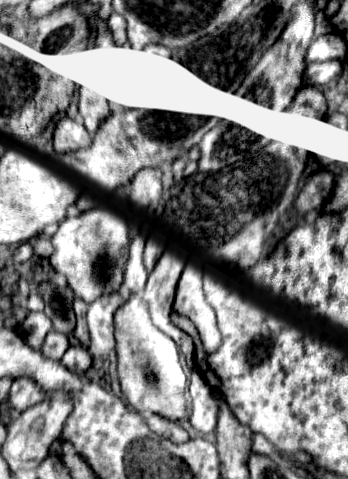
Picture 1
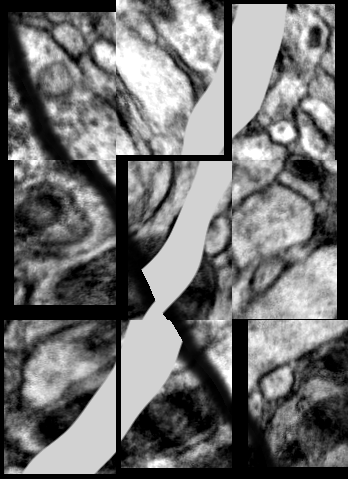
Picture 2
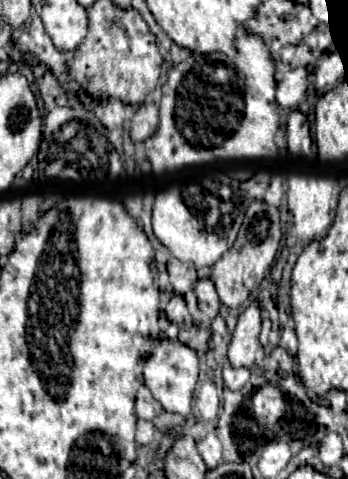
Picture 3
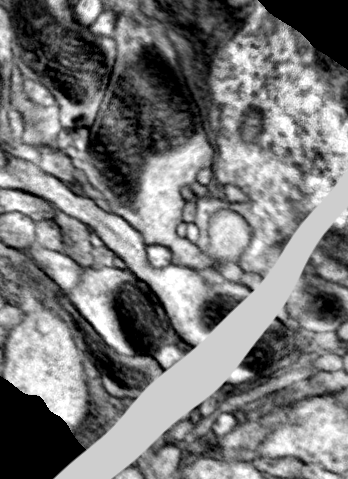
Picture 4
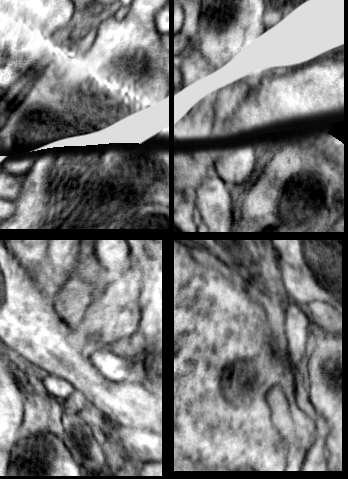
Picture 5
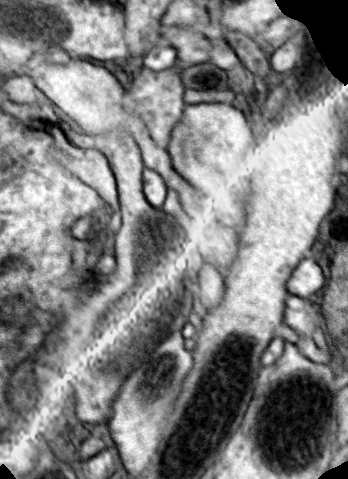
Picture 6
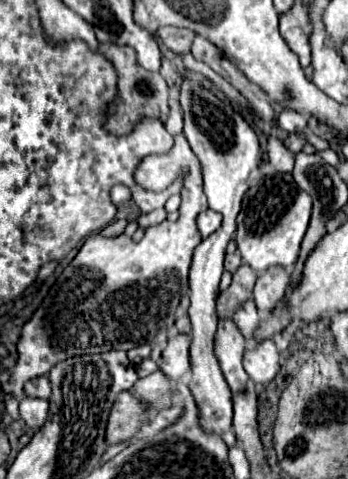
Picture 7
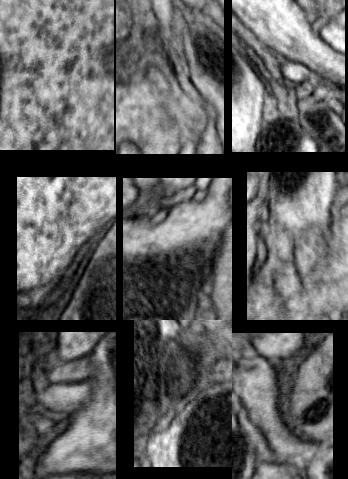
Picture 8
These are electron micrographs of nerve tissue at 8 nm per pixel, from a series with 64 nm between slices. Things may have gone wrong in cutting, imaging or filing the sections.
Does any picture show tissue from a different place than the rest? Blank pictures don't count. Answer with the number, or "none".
3

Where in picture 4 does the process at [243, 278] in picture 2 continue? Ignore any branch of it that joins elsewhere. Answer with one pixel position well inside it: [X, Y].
[48, 236]

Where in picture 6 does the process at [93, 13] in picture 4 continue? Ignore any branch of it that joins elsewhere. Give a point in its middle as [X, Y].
[97, 470]

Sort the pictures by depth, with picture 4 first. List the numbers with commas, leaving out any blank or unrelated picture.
4, 7, 8, 5, 1, 6, 2

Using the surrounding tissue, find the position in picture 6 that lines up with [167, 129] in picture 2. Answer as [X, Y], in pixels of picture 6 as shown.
[104, 123]

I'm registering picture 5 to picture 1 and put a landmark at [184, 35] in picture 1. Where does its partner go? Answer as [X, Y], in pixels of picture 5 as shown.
[145, 216]

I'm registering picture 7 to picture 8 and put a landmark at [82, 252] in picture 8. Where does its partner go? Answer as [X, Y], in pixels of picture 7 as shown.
[48, 270]

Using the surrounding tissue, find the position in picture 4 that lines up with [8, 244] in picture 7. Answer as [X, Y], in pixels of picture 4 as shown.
[259, 92]

